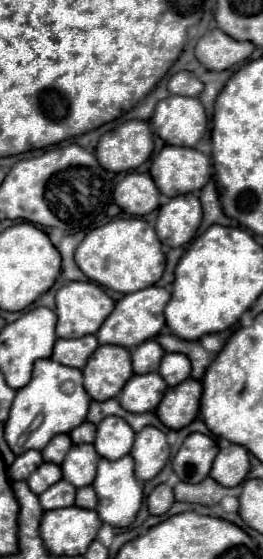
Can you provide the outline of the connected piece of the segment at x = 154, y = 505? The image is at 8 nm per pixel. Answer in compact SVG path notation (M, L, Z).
M166 484L156 486L156 488L150 492L150 496L148 496L146 502L148 502L148 512L150 512L152 516L164 514L164 512L172 506L172 502L174 502L172 488L166 486Z

